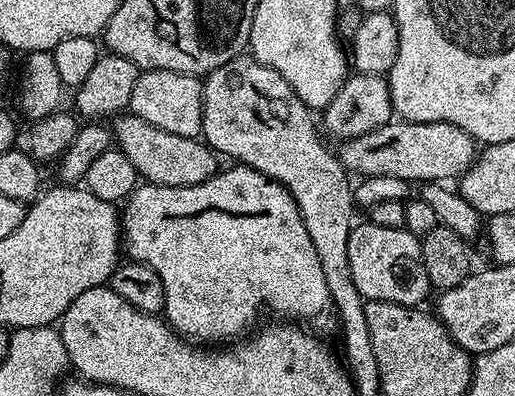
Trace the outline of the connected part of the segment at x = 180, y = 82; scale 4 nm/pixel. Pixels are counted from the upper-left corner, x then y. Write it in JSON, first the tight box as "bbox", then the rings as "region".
{"bbox":[128,70,204,138],"region":[[[174,70],[141,71],[138,82],[134,82],[134,94],[130,94],[128,108],[131,115],[142,118],[142,122],[150,122],[150,126],[158,126],[158,130],[170,130],[170,134],[178,134],[182,138],[199,137],[202,133],[202,110],[204,109],[204,86],[201,77]]]}

